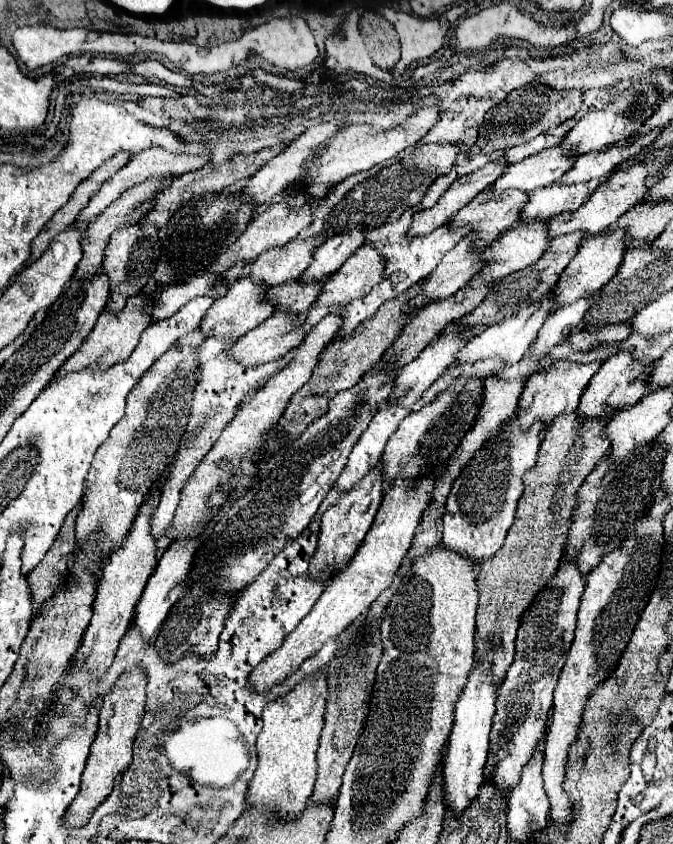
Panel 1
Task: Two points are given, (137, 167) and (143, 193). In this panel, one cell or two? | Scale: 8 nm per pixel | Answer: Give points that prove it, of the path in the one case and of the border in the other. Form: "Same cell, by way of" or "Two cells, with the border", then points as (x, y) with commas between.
Two cells, with the border (95, 219), (114, 200), (117, 200), (124, 192), (134, 188), (135, 185), (146, 183), (146, 180), (149, 179), (167, 178), (170, 180)

